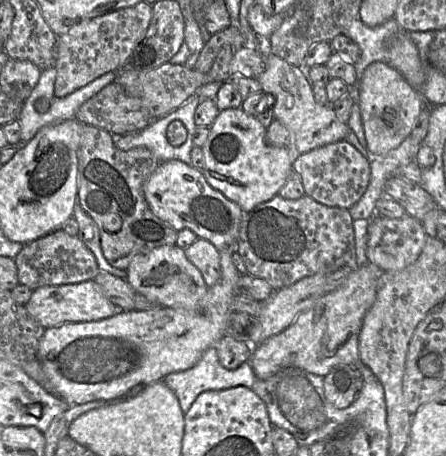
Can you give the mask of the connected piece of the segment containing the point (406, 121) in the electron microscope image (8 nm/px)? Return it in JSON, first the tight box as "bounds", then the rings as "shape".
{"bounds":[359,61,426,156],"shape":[[[382,61],[369,64],[359,84],[359,106],[366,138],[366,150],[384,156],[407,139],[414,124],[426,105],[421,93],[411,87],[403,76],[391,65]]]}

